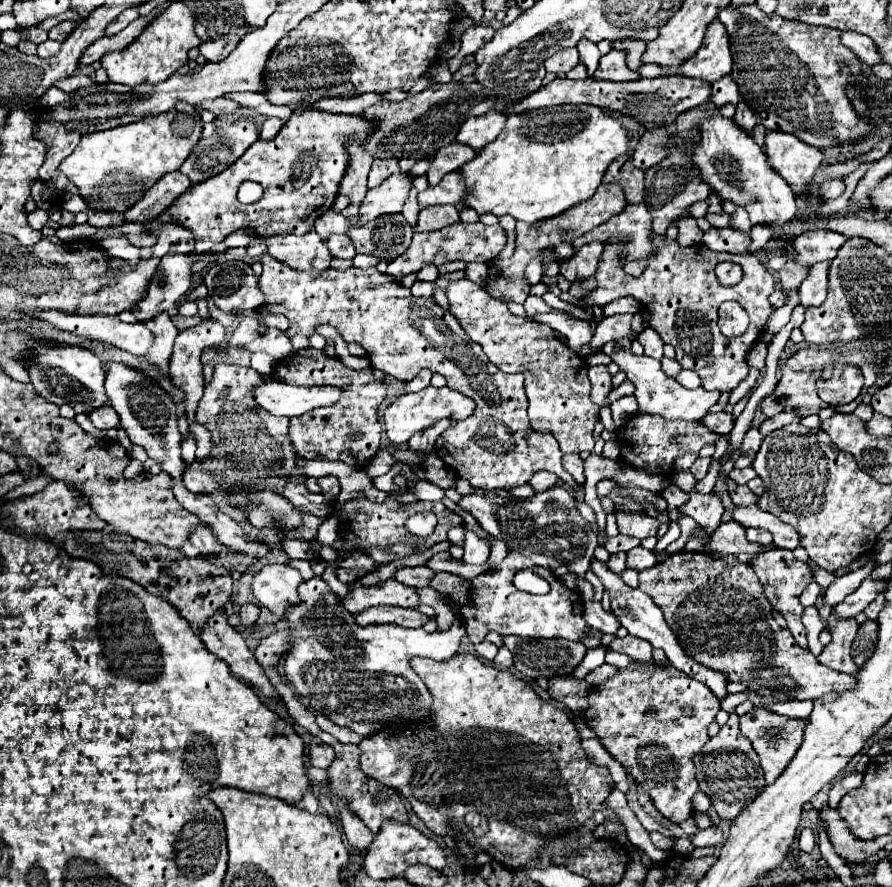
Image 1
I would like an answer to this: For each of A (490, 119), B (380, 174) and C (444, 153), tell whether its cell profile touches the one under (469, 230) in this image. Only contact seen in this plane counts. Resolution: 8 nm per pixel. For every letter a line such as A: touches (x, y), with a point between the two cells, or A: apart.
A: apart
B: apart
C: apart

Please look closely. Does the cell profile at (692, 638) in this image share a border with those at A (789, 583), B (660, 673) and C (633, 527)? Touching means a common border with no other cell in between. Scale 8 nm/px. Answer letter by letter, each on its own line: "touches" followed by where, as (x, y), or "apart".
A: touches (761, 585)
B: apart
C: apart

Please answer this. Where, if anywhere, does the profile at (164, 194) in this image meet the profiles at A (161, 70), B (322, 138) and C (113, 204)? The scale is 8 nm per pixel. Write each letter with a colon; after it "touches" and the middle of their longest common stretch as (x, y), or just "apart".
A: apart
B: touches (170, 205)
C: touches (150, 187)

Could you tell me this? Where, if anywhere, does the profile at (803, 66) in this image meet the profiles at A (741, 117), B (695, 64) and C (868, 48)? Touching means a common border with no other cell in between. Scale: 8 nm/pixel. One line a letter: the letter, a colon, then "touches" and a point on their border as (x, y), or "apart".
A: touches (749, 106)
B: touches (729, 43)
C: touches (849, 48)

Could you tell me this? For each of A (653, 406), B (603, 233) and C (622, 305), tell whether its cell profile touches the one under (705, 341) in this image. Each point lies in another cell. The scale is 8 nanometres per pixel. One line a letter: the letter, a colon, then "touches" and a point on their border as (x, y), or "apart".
A: touches (710, 390)
B: touches (619, 250)
C: touches (626, 296)

